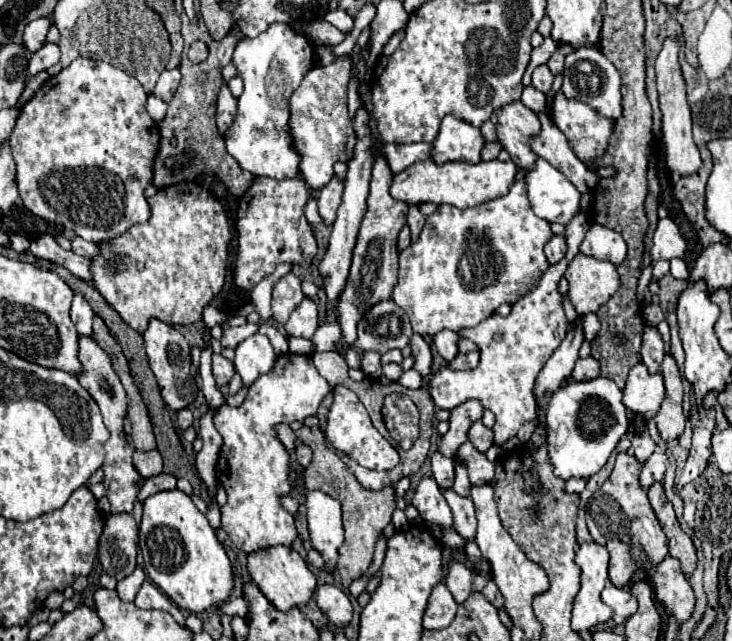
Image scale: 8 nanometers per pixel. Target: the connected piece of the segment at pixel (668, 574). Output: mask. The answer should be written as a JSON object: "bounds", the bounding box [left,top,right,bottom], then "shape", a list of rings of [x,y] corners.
{"bounds":[651,557,695,623],"shape":[[[665,557],[655,567],[651,581],[655,597],[677,619],[677,623],[689,621],[695,609],[695,593],[683,575],[679,561],[675,557]]]}

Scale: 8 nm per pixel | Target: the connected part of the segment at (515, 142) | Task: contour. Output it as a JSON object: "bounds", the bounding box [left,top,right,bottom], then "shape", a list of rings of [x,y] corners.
{"bounds":[491,101,541,169],"shape":[[[521,101],[495,109],[491,121],[497,127],[497,137],[503,149],[511,155],[511,161],[517,167],[533,169],[539,159],[531,149],[531,137],[539,135],[541,121],[535,111],[527,109]]]}

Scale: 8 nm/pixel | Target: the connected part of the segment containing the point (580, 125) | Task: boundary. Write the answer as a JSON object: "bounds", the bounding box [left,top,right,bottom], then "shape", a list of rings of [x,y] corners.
{"bounds":[551,93,613,161],"shape":[[[557,93],[553,99],[551,119],[565,133],[571,149],[581,161],[593,161],[603,155],[613,131],[613,121],[607,121],[581,101],[563,97],[563,93]]]}

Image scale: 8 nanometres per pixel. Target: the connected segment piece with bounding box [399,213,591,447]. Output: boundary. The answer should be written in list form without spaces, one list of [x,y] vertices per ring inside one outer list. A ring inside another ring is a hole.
[[[579,213],[579,217],[575,217],[575,221],[569,221],[569,225],[567,225],[569,249],[567,249],[563,261],[559,261],[559,265],[549,267],[545,271],[545,275],[541,277],[539,285],[531,293],[521,297],[513,305],[513,309],[507,317],[493,313],[489,319],[481,321],[477,327],[459,331],[461,337],[475,341],[481,351],[481,363],[473,371],[455,371],[445,367],[437,373],[433,373],[427,381],[415,369],[409,369],[401,375],[399,383],[409,389],[427,387],[429,395],[433,397],[433,401],[439,409],[453,409],[453,407],[465,403],[467,399],[481,401],[483,407],[493,411],[497,417],[495,427],[493,427],[495,445],[503,447],[511,437],[517,435],[517,431],[523,423],[535,419],[533,381],[535,381],[539,369],[547,363],[547,357],[551,357],[551,353],[563,341],[561,333],[563,333],[563,337],[567,333],[567,319],[563,313],[561,295],[557,293],[557,283],[563,277],[567,263],[577,255],[579,245],[583,241],[585,233],[589,231],[589,227],[591,227],[591,221],[589,221],[587,213]],[[495,333],[501,333],[503,339],[495,341],[493,339]]]

